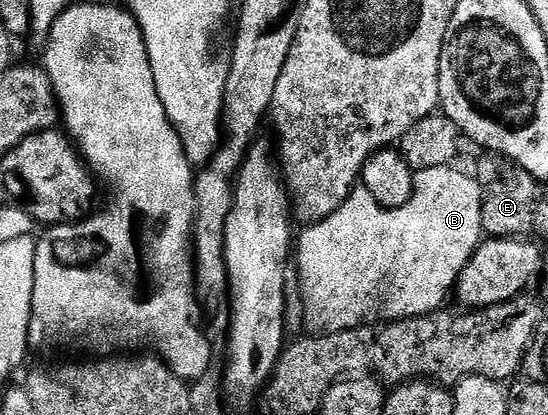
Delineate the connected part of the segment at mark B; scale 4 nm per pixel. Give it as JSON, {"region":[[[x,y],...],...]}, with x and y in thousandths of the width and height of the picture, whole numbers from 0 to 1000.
{"region":[[[828,400],[799,402],[797,407],[776,407],[757,414],[757,443],[750,480],[739,494],[732,494],[715,508],[697,511],[692,489],[661,446],[650,448],[639,475],[600,523],[593,523],[584,537],[555,545],[553,559],[542,566],[542,624],[546,614],[546,692],[553,699],[553,759],[560,778],[575,802],[602,802],[608,798],[635,798],[641,788],[675,781],[679,773],[719,773],[724,769],[752,769],[763,759],[781,759],[803,747],[816,720],[816,708],[825,708],[827,694],[838,680],[838,663],[845,641],[863,619],[863,610],[874,598],[874,588],[885,573],[881,535],[878,533],[878,484],[881,482],[881,453],[872,429],[850,422],[845,412],[830,412]]]}

